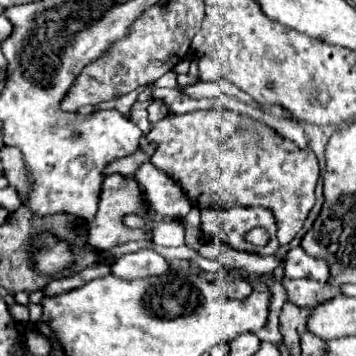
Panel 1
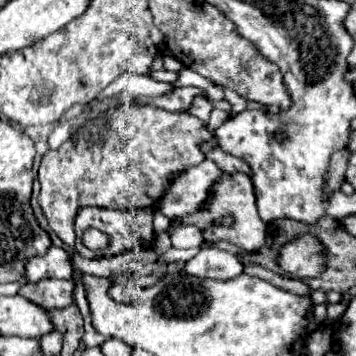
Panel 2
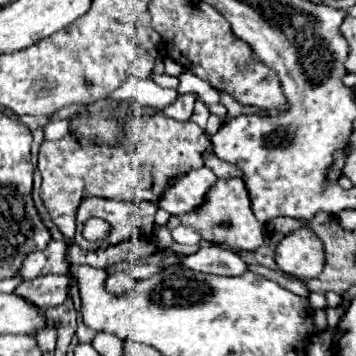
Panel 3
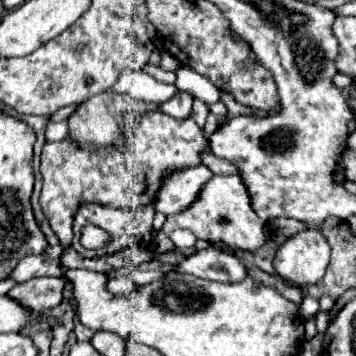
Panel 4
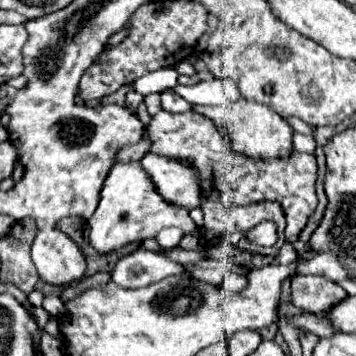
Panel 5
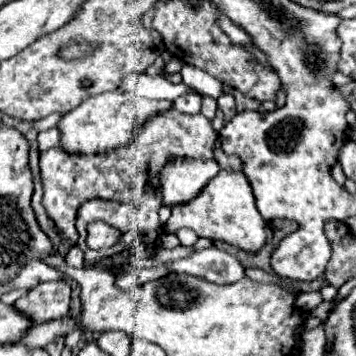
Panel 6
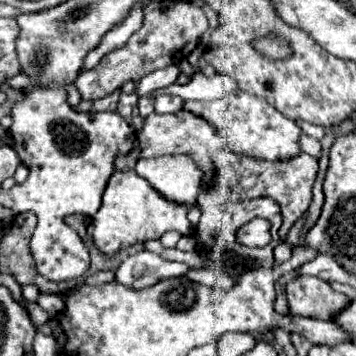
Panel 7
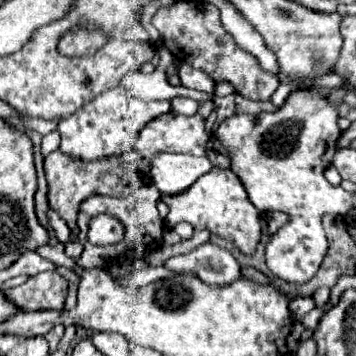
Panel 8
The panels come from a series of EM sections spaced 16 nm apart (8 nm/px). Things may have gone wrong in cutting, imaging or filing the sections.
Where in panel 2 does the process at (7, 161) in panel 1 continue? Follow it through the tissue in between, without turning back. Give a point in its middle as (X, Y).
(335, 178)

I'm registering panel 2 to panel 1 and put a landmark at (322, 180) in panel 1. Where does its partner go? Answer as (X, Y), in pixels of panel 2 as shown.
(34, 178)

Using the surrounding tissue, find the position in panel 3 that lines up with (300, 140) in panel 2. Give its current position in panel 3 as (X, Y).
(301, 140)

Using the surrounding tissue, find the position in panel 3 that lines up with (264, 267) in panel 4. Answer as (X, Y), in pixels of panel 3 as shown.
(264, 263)

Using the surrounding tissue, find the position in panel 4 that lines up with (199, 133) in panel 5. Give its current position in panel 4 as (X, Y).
(155, 135)

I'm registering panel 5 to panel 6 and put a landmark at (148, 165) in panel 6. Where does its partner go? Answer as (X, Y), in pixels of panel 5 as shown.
(213, 170)

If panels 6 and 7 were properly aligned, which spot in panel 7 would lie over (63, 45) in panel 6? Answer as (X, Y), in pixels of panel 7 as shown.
(284, 43)

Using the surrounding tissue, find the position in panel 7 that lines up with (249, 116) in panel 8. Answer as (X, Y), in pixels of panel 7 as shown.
(99, 114)

